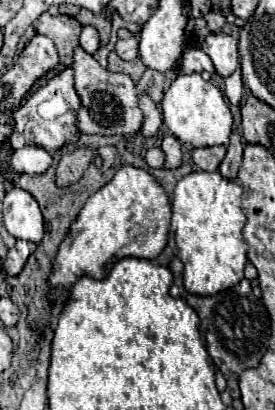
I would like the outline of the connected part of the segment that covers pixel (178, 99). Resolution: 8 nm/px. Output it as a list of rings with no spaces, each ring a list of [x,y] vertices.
[[[180,74],[162,98],[162,116],[170,132],[192,148],[204,146],[228,146],[228,136],[232,132],[232,114],[222,92],[212,84],[202,80],[200,74]]]

